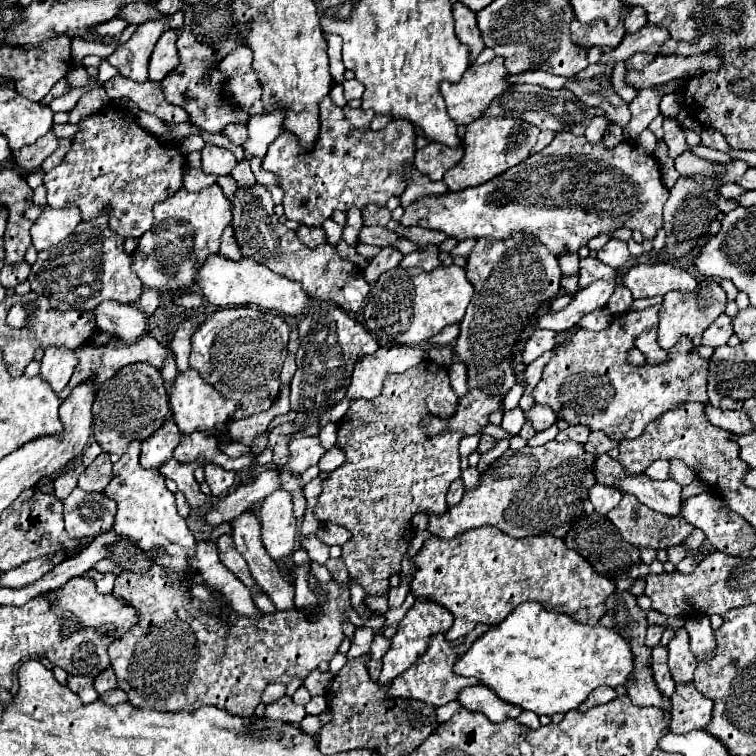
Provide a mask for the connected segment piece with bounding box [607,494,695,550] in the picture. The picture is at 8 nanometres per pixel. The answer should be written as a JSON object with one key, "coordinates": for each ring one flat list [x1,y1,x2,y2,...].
{"coordinates":[[627,494,621,498,619,506,615,506,607,516,619,528,623,538,639,550,643,550,643,548,667,550,671,546,681,544,695,530,695,526,691,526,687,520,673,518,673,516,661,516,659,512,653,512,651,508,645,508,645,504,639,504,639,500,635,496,627,496]]}

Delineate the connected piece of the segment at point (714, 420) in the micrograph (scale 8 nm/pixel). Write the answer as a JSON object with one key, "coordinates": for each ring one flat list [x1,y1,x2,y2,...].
{"coordinates":[[705,404,705,416,717,428,723,428,731,434,749,434,753,432,753,424,743,410,721,410,711,404]]}

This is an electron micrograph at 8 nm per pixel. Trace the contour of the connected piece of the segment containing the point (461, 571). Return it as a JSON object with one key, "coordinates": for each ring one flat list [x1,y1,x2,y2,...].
{"coordinates":[[495,526,465,530,455,540,431,536,413,562,417,564,417,572,411,580,411,592,419,600,433,600,445,606,455,618,445,633,449,642,469,634,477,622,487,626,501,624,527,600,541,602,545,610,563,612,581,624,595,626,605,614,607,596,615,592,615,584,597,574,561,538,533,536,515,540]]}

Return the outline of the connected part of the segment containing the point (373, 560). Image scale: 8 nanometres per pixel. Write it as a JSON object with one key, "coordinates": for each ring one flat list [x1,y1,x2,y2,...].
{"coordinates":[[425,360,407,372,389,374,385,378,383,392,375,400,353,400,347,414,339,422,337,444,343,448,347,460,341,468,333,470,329,478,325,478,315,516,321,522,339,524,353,534,353,538,343,546,341,560,347,564,349,576,361,584,367,594,383,596,389,592,389,576,401,570,401,560,413,538,411,518,419,512,441,516,449,508,445,496,451,482,461,476,459,442,463,436,459,432,425,436,425,432,421,432,421,422,425,416,441,416,441,420,453,416,457,400,459,398,449,384,447,368,435,364,433,360]]}

